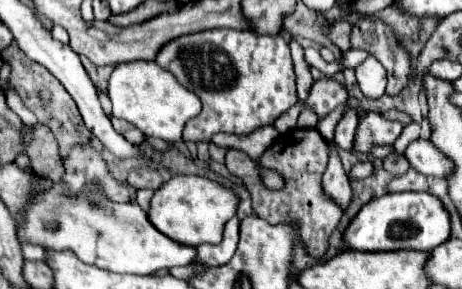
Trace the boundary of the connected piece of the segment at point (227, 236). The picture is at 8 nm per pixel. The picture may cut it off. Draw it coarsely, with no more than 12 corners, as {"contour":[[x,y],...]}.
{"contour":[[240,218],[224,228],[220,244],[198,246],[198,258],[206,266],[226,264],[238,244]]}

